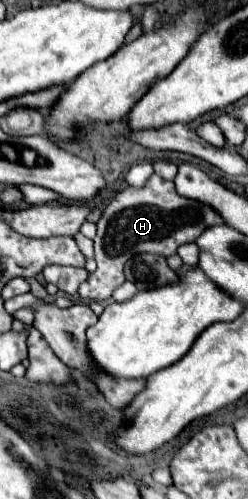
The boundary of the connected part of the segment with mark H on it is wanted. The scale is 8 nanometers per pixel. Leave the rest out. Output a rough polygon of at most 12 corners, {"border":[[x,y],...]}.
{"border":[[151,175],[105,207],[97,269],[79,285],[111,299],[137,253],[169,257],[223,219]]}

